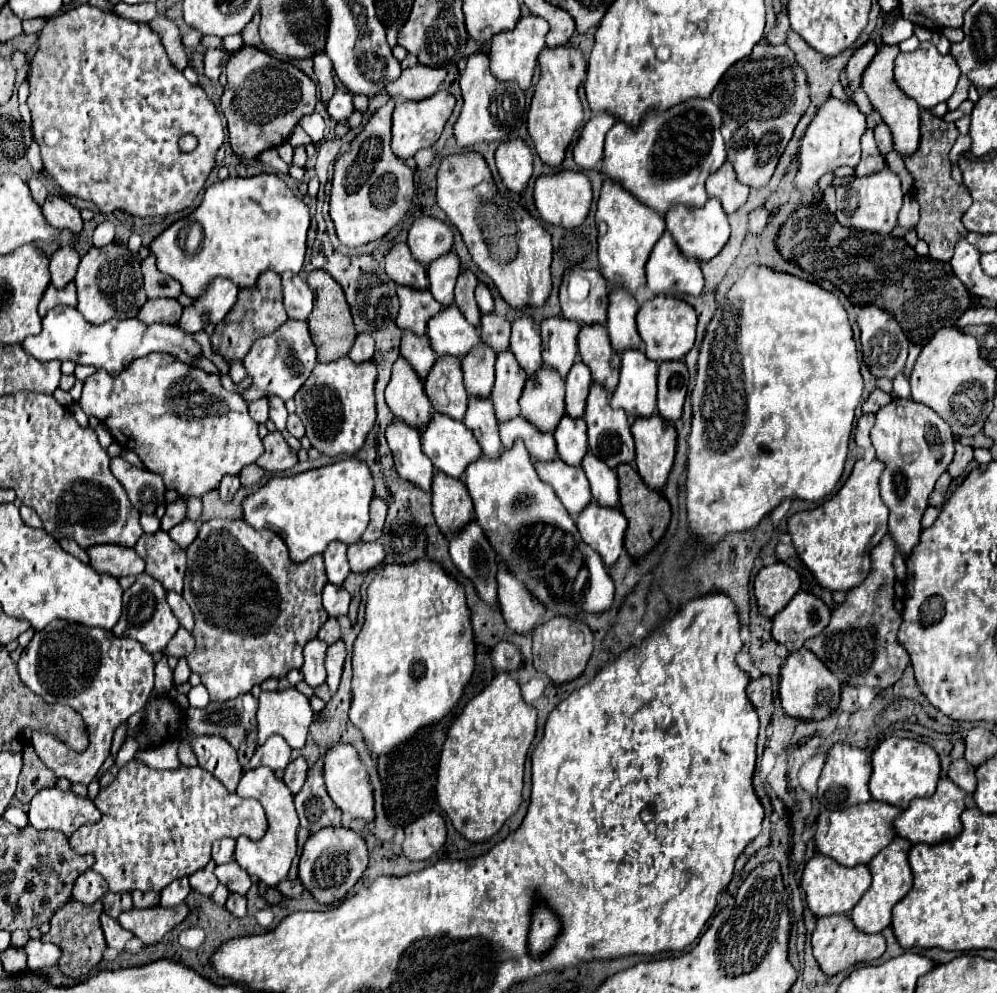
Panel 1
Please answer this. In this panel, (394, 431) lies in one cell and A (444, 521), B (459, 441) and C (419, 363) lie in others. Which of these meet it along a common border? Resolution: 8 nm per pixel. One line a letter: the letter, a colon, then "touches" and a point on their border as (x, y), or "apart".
A: touches (432, 480)
B: touches (425, 453)
C: apart

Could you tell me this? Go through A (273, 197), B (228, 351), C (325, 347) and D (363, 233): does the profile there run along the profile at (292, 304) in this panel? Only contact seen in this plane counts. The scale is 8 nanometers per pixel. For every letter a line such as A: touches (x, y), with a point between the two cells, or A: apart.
A: touches (290, 271)
B: touches (282, 296)
C: touches (313, 298)
D: apart

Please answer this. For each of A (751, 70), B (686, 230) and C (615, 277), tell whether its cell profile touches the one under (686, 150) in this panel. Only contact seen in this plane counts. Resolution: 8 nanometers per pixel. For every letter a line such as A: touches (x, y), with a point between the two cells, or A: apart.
A: touches (720, 126)
B: touches (686, 205)
C: touches (634, 195)

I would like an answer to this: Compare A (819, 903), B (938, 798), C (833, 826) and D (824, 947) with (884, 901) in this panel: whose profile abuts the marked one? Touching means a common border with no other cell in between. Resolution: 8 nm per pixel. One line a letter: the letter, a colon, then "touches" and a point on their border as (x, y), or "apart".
A: touches (866, 890)
B: touches (905, 839)
C: touches (879, 851)
D: touches (859, 929)

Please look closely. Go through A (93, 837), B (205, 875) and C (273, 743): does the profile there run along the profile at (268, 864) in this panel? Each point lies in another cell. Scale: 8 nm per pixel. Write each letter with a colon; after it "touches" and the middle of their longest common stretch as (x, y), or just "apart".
A: touches (264, 813)
B: apart
C: touches (262, 766)

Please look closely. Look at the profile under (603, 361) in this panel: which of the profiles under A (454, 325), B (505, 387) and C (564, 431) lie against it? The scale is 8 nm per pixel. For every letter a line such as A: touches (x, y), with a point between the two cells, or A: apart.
A: apart
B: apart
C: apart

